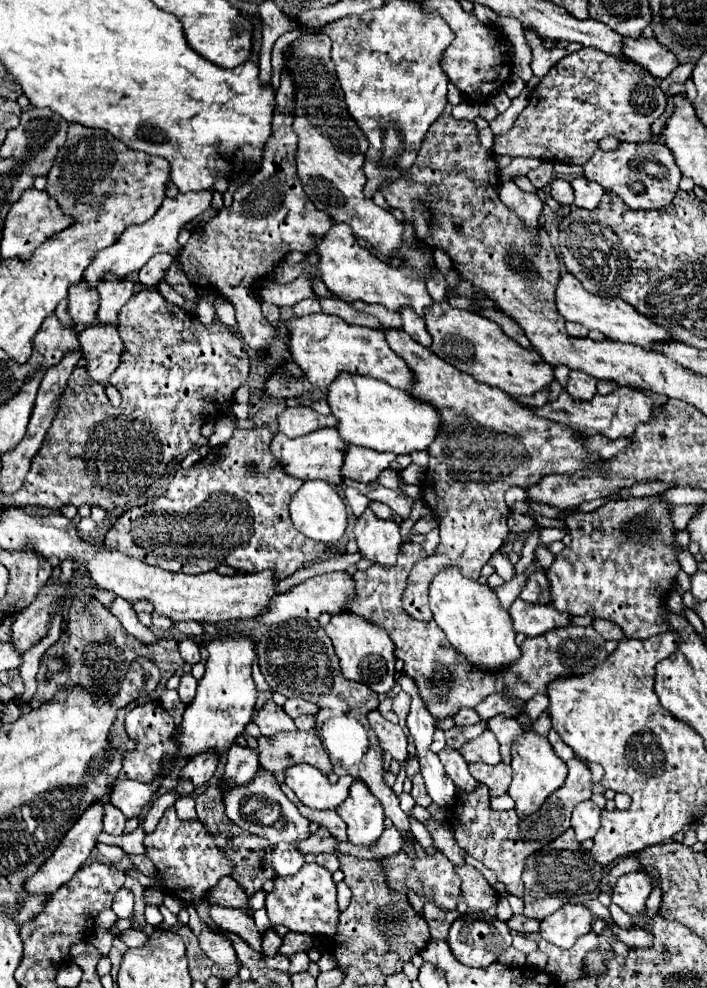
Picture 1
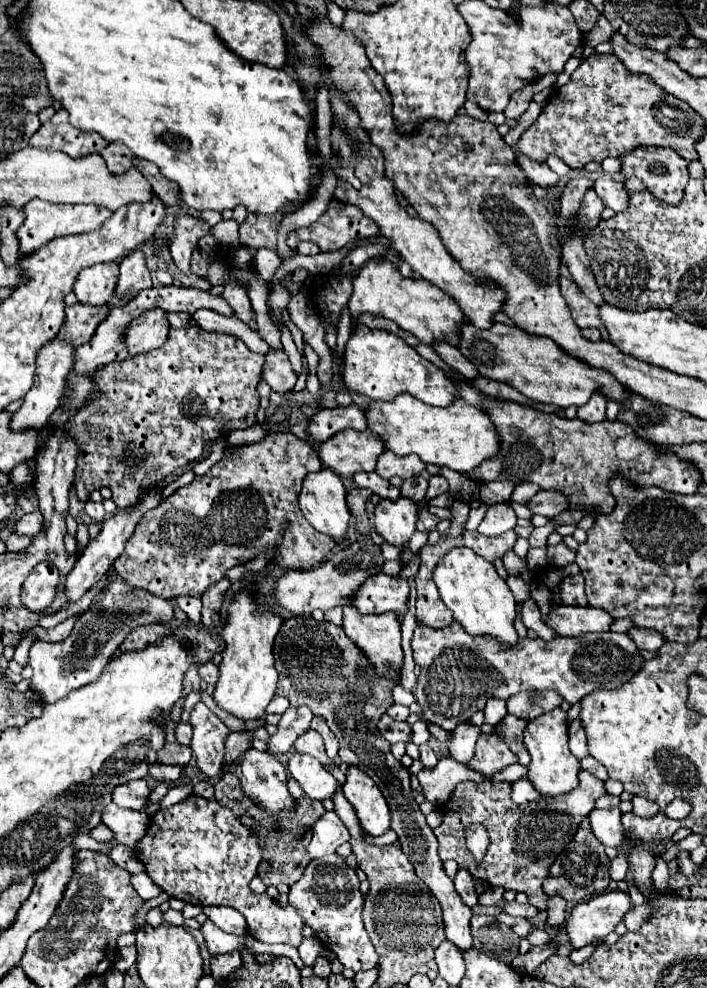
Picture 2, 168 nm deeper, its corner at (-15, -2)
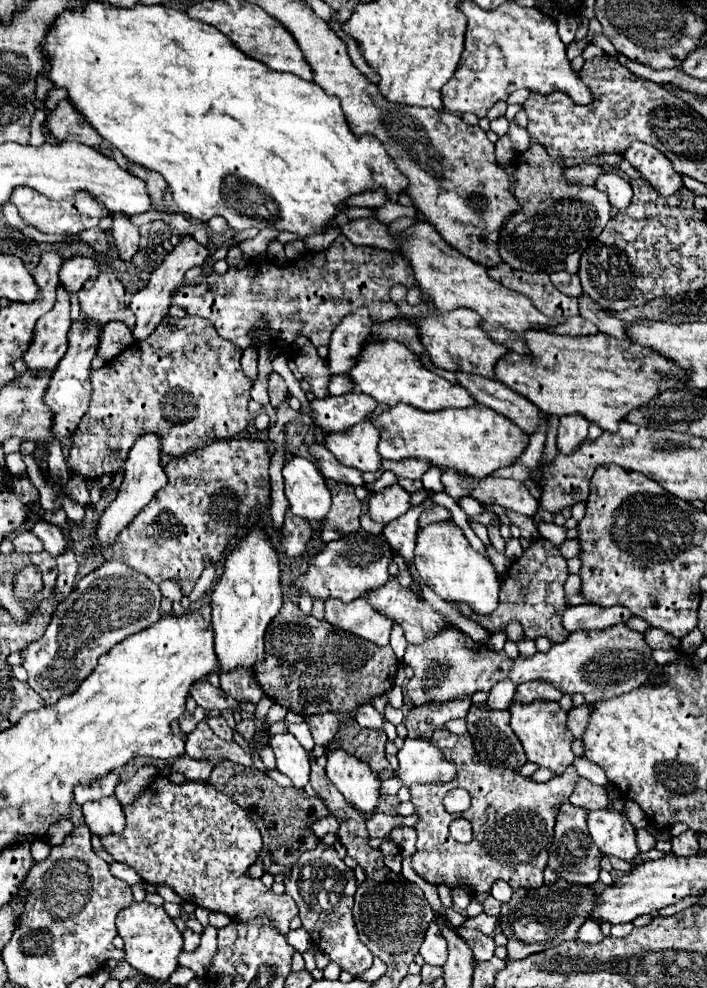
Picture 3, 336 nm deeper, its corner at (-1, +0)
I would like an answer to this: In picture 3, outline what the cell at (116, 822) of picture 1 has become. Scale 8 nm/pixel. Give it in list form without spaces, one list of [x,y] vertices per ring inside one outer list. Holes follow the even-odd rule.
[[[115,796],[85,804],[83,816],[91,834],[97,834],[97,836],[115,834],[125,828],[125,814]]]

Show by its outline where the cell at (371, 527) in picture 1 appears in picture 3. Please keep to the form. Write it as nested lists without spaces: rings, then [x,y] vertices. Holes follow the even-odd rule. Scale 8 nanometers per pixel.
[[[393,484],[381,492],[369,496],[369,516],[371,520],[387,526],[389,522],[397,520],[411,508],[409,492],[403,490],[399,484]]]

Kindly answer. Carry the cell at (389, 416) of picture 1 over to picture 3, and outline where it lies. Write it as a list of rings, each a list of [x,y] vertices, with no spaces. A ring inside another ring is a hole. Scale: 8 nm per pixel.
[[[397,404],[383,410],[377,416],[375,426],[383,434],[379,440],[381,458],[421,458],[433,466],[469,474],[475,480],[485,478],[497,468],[511,466],[523,454],[529,440],[529,436],[511,420],[481,404],[441,412],[425,412],[409,404]]]

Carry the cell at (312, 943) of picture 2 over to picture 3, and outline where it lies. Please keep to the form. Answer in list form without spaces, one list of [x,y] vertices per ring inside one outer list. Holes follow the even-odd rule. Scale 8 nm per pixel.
[[[297,928],[297,930],[291,930],[291,932],[287,934],[287,942],[293,946],[295,952],[303,954],[303,952],[307,952],[309,946],[311,946],[311,936],[309,936],[309,932],[305,932],[303,928]]]

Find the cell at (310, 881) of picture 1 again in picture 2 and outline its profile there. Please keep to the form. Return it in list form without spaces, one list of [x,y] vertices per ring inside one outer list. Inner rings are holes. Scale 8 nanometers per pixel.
[[[331,854],[311,862],[301,880],[289,888],[289,902],[297,908],[305,924],[313,928],[315,936],[321,942],[331,944],[331,952],[337,954],[345,968],[359,972],[377,966],[379,954],[375,952],[375,946],[371,944],[361,920],[363,894],[359,890],[359,878],[357,872],[347,866],[343,856]]]

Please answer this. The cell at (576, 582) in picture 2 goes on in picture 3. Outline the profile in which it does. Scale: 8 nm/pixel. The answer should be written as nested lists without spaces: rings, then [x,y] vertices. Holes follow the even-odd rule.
[[[569,574],[567,582],[565,582],[565,598],[571,606],[577,606],[577,604],[585,602],[585,598],[581,596],[579,586],[581,586],[581,578],[577,574]]]

